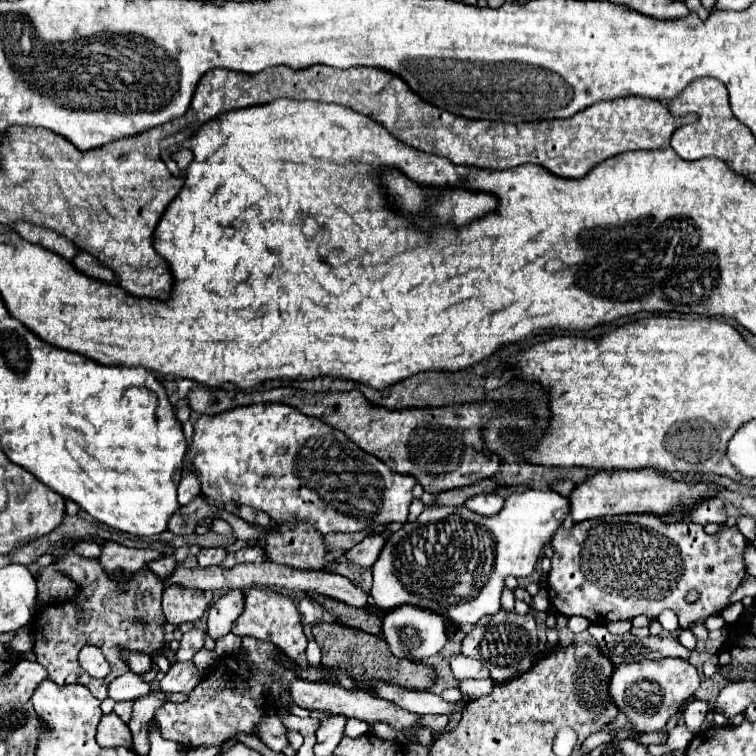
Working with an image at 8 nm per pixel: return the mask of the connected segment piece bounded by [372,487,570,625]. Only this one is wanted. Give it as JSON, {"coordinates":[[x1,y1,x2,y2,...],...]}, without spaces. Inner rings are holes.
{"coordinates":[[528,487,524,491,512,493,502,511,484,517,476,515,470,509,462,507,424,507,420,517,414,523,404,523,404,527,396,533,392,533,378,557,378,561,372,567,374,573,374,585,372,585,372,599,378,609,390,611,400,605,418,605,424,609,432,609,442,617,452,619,458,625,470,623,474,625,478,619,496,613,500,609,500,593,504,587,504,579,508,575,514,577,528,577,538,561,538,555,542,547,550,541,552,533,562,525,564,517,570,511,570,501,552,491,552,489,534,489],[412,541,426,541,426,551,416,555,416,545],[424,555,430,557,430,567,424,567]]}

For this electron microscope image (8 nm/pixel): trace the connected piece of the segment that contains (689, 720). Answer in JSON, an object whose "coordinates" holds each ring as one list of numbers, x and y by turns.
{"coordinates":[[694,699,694,701,690,701,686,705,686,709,684,709,684,723,686,723,686,727,692,733,700,733,700,725,706,719,706,709,708,709,706,701,698,701,698,699]]}

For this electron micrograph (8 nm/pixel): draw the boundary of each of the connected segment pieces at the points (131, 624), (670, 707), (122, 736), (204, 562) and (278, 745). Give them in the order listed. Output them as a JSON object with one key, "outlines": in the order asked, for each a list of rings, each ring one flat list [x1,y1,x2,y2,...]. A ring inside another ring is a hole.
{"outlines":[[[74,551,66,553,60,561,56,561,56,569,70,577,78,585,78,593,64,603,50,603,34,613,32,617,32,635,34,635,34,655,36,661,42,663,48,673,50,681,58,685,84,685,92,691,94,697,100,701,106,699,106,687,116,677,128,673,126,663,118,657,118,647,128,647,132,651,146,651,152,655,160,647,166,645,164,639,164,613,160,607,164,579,150,573,150,569,136,571,128,581,116,583,108,577,108,573,98,565,98,559,78,557],[84,645,98,645,106,659,110,661,112,673,98,681,90,677,78,665,78,653]],[[662,659,662,661,638,661,618,665,610,679,610,695,618,709,634,723,638,731,660,731,666,721,680,709,680,705,698,689,700,673,688,661]],[[110,713,100,719,96,741,100,747,132,747,132,733,116,713]],[[200,549,200,553,198,553,198,565,200,567,220,565,224,557,226,557,224,549]],[[274,715,274,717,264,717,264,719,256,725,254,733,256,733,256,737,258,737,268,749,272,749,272,751,276,751,276,753,280,753,282,747,288,745,288,739,286,739,286,735,284,735,284,733,286,733,286,727,278,721,276,715]]]}

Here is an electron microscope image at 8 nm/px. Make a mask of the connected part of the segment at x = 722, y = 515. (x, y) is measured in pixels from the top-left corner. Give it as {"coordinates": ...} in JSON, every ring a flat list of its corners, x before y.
{"coordinates":[[714,497,710,501,702,501,702,505,698,505,698,509,694,509,694,513,690,515,690,521,698,523,698,525,708,525,708,523,724,525,726,519,728,519,728,515,726,515,724,501,718,497]]}

